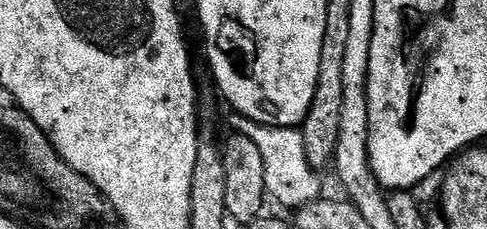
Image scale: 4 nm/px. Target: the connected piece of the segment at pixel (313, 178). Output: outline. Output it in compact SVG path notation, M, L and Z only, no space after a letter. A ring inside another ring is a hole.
M233 112L228 116L228 124L233 133L251 138L257 143L265 163L267 192L273 201L276 200L289 210L295 210L321 197L319 173L309 165L306 158L305 138L301 129L266 127Z

